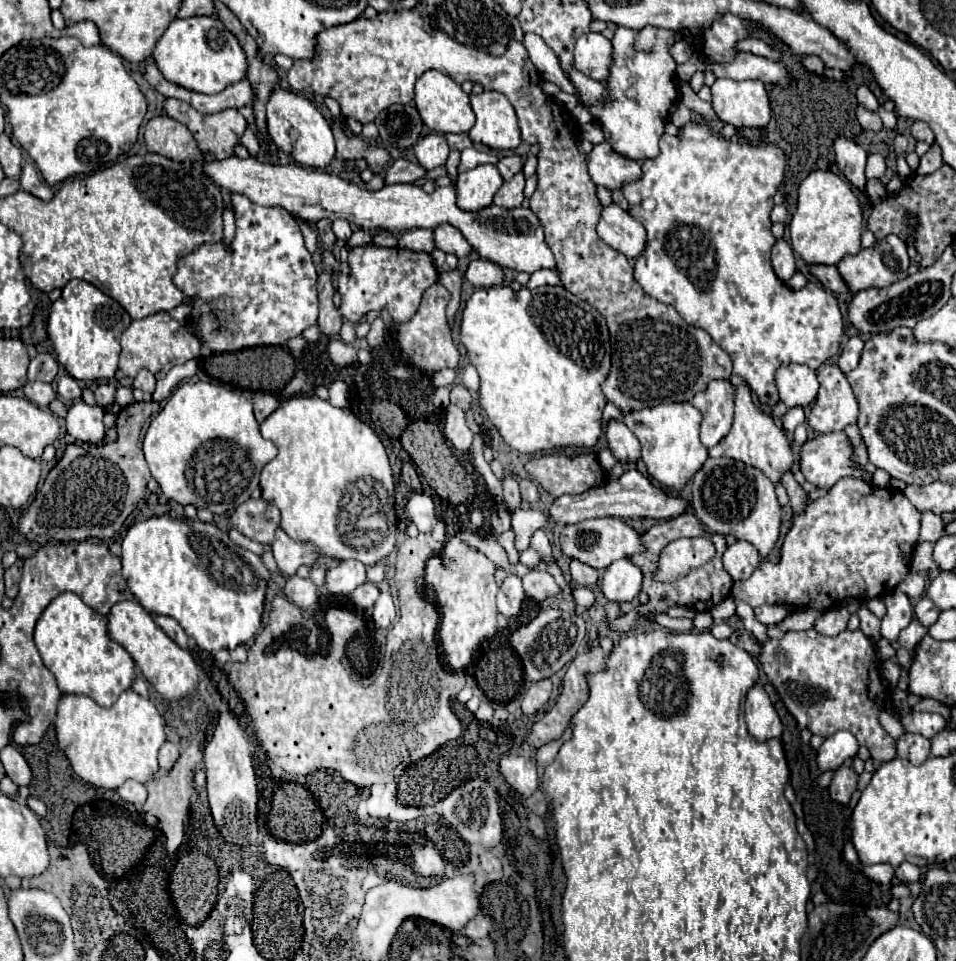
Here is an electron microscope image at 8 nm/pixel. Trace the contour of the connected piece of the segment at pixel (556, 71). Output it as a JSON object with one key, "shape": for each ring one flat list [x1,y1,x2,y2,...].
{"shape":[[526,33,524,35,524,47,532,59,532,63,536,65,538,73,542,75,542,79,556,83,562,91,576,95,574,85,570,85,568,77,564,75,564,71,558,65,558,59,554,57,554,51,534,33]]}

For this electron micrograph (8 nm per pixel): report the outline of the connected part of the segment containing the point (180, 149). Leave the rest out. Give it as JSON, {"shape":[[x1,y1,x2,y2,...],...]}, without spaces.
{"shape":[[160,115,146,123,144,141,150,153,170,157,174,161,200,161,202,153,196,147,192,133,178,121]]}

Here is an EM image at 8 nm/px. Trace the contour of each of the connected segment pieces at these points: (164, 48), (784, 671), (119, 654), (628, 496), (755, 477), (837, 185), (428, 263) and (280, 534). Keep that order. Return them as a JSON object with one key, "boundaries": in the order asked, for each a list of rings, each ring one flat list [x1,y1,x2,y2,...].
{"boundaries":[[[214,17,174,19,158,39,152,57,168,81,198,93,220,93,230,83,244,79,248,71,238,39]],[[808,629,788,631,782,639,770,639,762,645,758,659,802,729,808,727,822,737,830,737,838,729,852,731,858,743,868,747,874,761,886,763,896,757,896,741,878,723,878,711,888,693,880,681,874,655,878,655,876,645,860,629,842,631,836,637,824,637]],[[76,593,58,595,40,615,34,641,44,665,54,673,62,693,82,693,98,705,110,707,134,681,134,659,110,639,106,617,88,607]],[[628,469,616,481,602,487,594,487,582,495,560,495,550,503,550,519,558,525,572,525,594,517,620,517,620,519,670,519,686,511,686,501,656,489,642,473]],[[728,457,708,459,692,477,692,507,710,533,732,535,750,541,762,557,768,557,780,535,780,503,772,481,756,467]],[[812,171,798,189,798,207,790,221,792,249,806,265,838,265,846,255,860,251,862,209,850,183,830,171]],[[354,247,348,253,348,267,350,273,338,273,336,289,342,295,340,315,350,323,360,323,368,311,380,311,386,307,396,321,408,321,420,305,424,289,438,281,438,269,428,253,406,251,400,247,386,249,386,247]],[[282,529,276,531,276,539,272,543,272,553,282,575,294,575,300,565,312,565,320,553,310,543,296,543]]]}

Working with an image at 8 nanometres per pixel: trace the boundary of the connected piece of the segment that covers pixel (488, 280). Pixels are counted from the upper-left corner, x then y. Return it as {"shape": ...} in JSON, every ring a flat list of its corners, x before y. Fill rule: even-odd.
{"shape":[[474,259,468,263,464,277,474,285,474,287,490,287,490,285,500,285,504,281,504,273,498,265,486,259]]}

